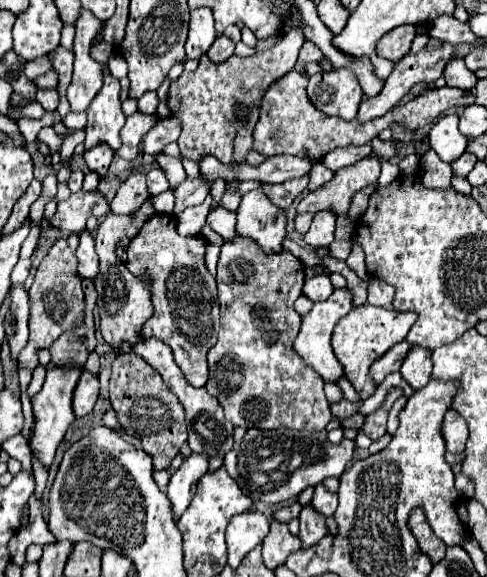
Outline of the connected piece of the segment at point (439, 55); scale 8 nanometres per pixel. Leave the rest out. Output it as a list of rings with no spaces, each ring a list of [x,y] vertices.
[[[444,43],[444,47],[442,49],[422,49],[420,53],[416,53],[416,55],[406,55],[406,57],[402,57],[398,63],[396,63],[396,67],[394,67],[394,71],[390,73],[390,77],[386,79],[386,83],[384,83],[384,89],[376,95],[376,97],[370,97],[368,101],[362,101],[362,105],[360,105],[360,109],[358,109],[358,123],[366,123],[366,121],[372,121],[372,119],[376,119],[376,117],[382,117],[382,115],[386,115],[398,101],[400,101],[400,97],[404,97],[408,91],[410,91],[410,87],[414,87],[416,83],[434,83],[440,75],[442,75],[442,71],[444,71],[444,65],[450,61],[450,57],[456,53],[456,47],[454,45],[448,45],[448,43]]]

